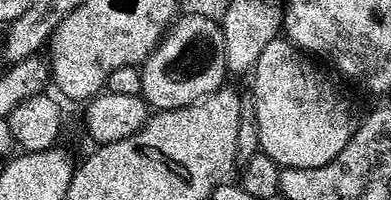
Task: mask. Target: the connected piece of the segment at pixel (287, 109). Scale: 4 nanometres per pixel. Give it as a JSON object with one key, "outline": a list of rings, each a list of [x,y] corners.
{"outline":[[[285,37],[274,39],[264,45],[260,61],[256,61],[252,72],[254,85],[252,92],[255,101],[256,120],[259,126],[259,145],[261,154],[272,157],[278,166],[296,169],[316,169],[316,165],[328,165],[356,133],[360,119],[354,116],[354,107],[344,92],[317,67],[309,54],[303,53]]]}

